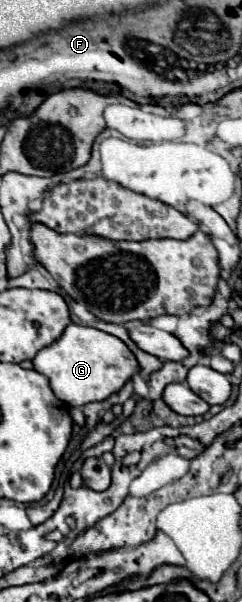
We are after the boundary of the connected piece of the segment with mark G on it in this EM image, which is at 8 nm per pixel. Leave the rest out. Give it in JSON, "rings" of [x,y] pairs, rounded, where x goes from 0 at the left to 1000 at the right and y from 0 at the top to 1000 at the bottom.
{"rings":[[[289,537],[231,570],[165,580],[132,596],[157,620],[207,630],[223,656],[298,676],[339,676],[380,666],[421,666],[479,653],[554,620],[579,616],[562,593],[537,580],[471,556],[413,547]]]}

